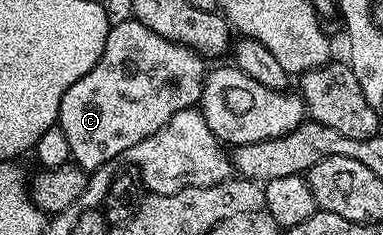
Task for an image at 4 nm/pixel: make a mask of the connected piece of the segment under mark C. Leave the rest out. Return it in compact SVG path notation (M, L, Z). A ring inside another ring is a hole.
M130 18L110 26L99 61L86 75L79 77L79 81L75 81L67 93L63 93L57 114L59 126L67 137L72 162L87 173L92 173L99 167L112 164L116 155L140 148L141 142L163 129L163 125L167 125L175 113L188 107L197 107L207 74L205 63L206 60L190 47L167 41L167 37L159 37L159 33L151 33L151 29L147 29L147 25L138 19Z

